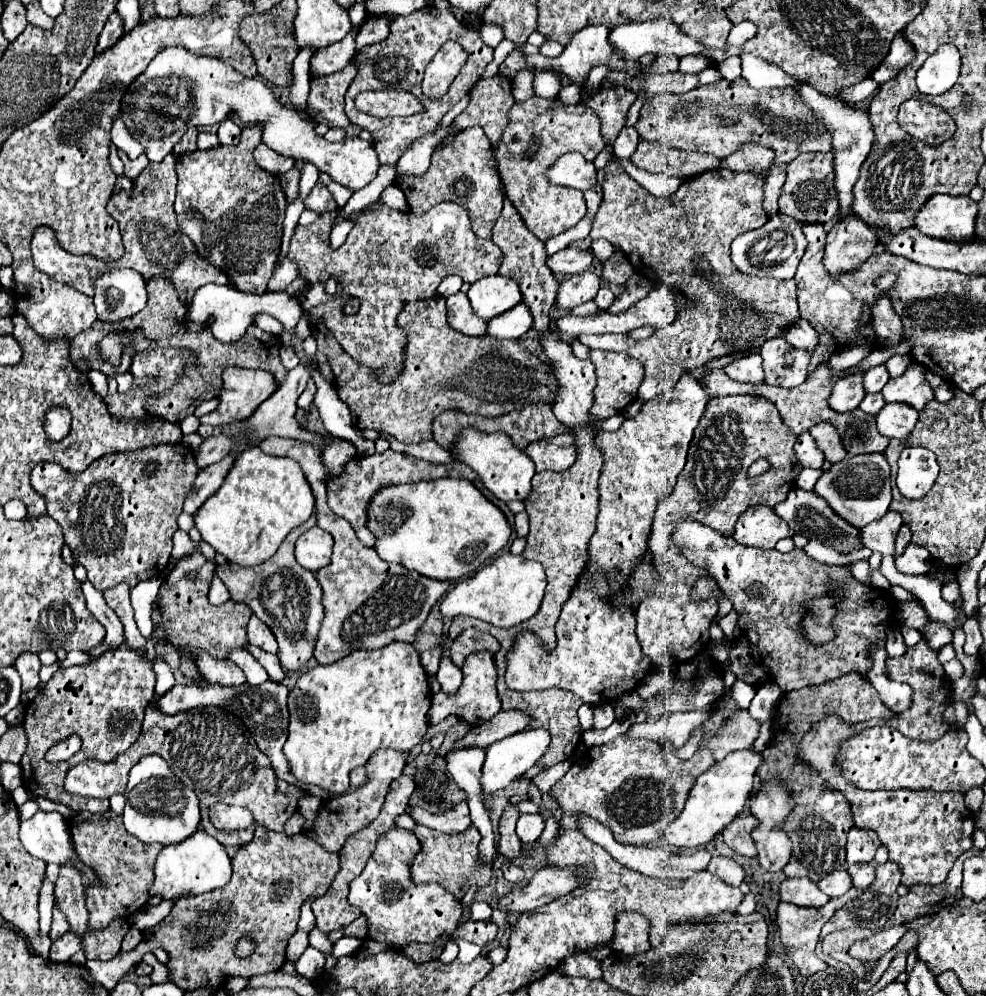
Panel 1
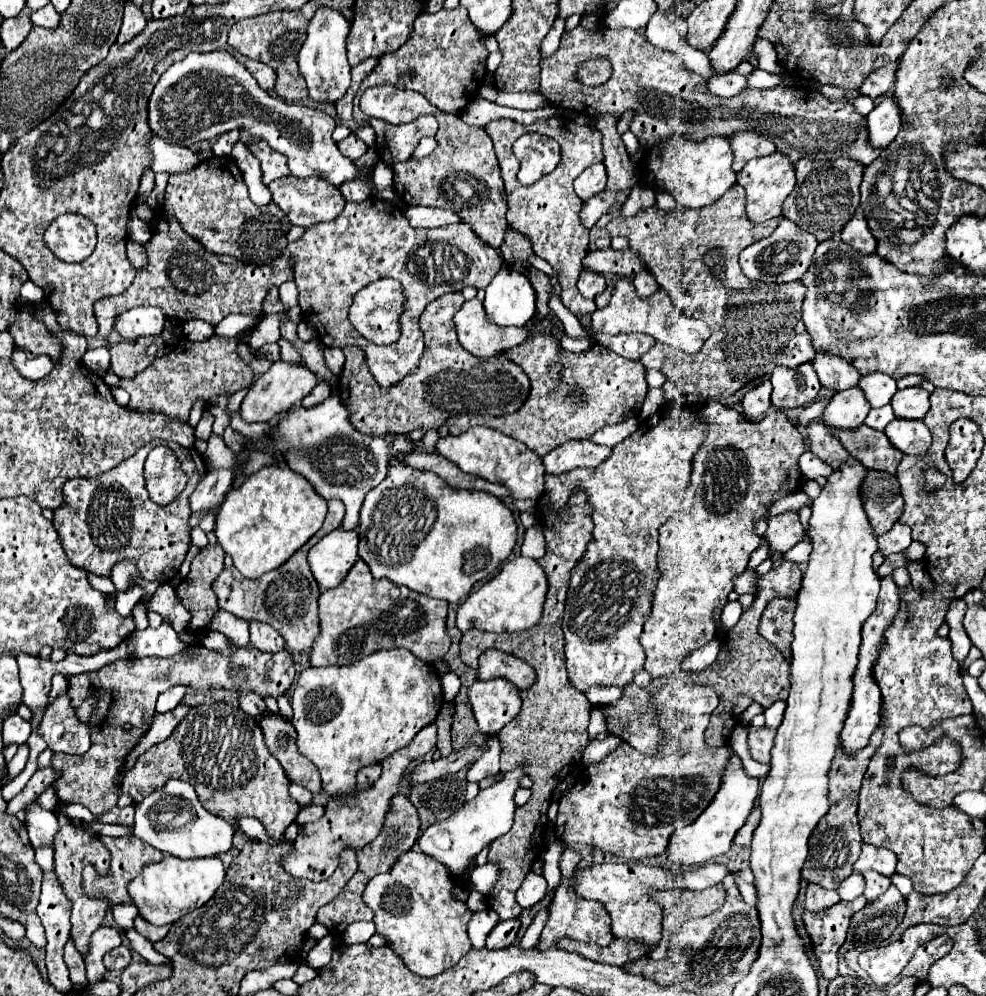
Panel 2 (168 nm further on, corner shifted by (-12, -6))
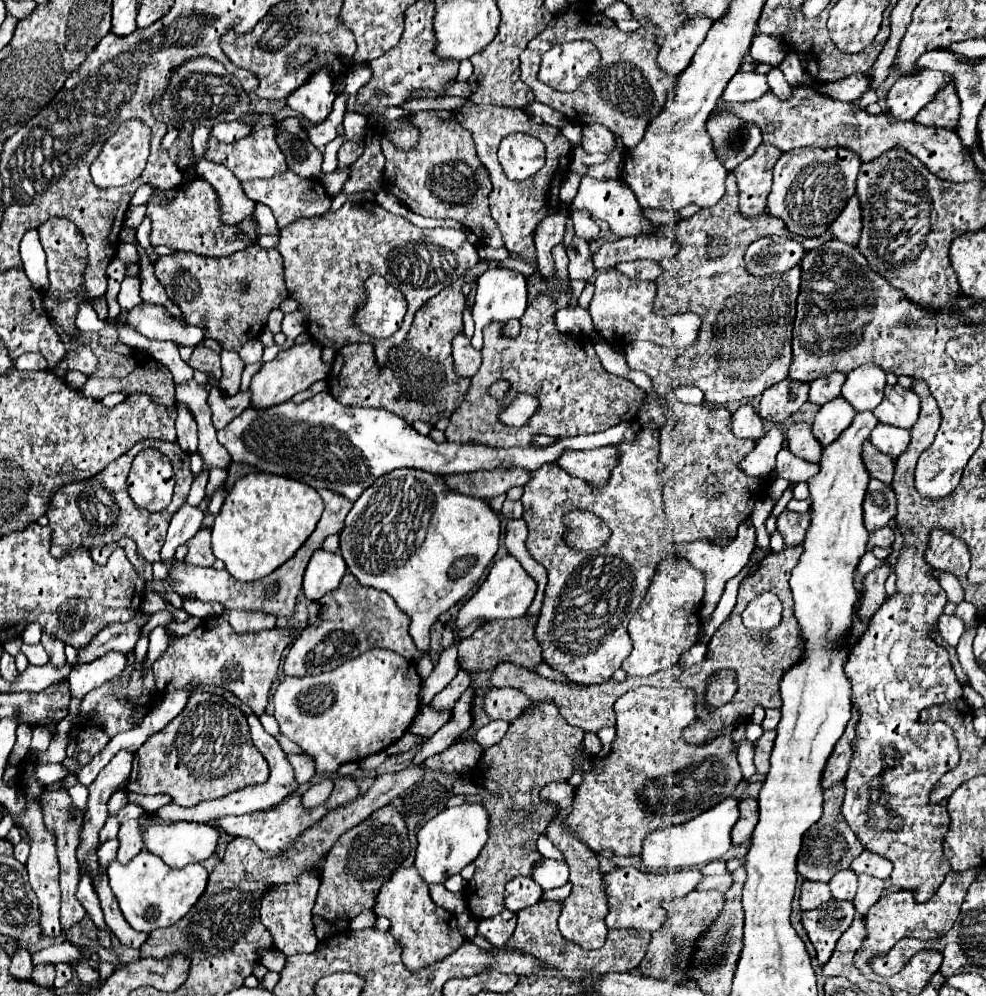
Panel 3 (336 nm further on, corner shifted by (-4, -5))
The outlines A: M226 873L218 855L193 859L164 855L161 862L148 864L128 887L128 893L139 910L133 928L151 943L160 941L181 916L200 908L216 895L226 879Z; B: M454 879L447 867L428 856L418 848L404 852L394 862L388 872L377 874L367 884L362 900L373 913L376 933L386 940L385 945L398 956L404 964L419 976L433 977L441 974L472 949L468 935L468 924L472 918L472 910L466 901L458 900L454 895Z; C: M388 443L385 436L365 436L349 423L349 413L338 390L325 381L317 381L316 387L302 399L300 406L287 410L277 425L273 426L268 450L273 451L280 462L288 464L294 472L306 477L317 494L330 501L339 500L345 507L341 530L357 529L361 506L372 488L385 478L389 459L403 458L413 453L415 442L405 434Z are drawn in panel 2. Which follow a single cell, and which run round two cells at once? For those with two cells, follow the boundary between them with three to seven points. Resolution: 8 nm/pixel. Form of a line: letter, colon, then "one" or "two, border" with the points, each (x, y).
A: two, border (139, 915), (158, 925), (164, 923), (171, 924)
B: one
C: two, border (333, 389), (320, 403), (312, 407), (300, 406)

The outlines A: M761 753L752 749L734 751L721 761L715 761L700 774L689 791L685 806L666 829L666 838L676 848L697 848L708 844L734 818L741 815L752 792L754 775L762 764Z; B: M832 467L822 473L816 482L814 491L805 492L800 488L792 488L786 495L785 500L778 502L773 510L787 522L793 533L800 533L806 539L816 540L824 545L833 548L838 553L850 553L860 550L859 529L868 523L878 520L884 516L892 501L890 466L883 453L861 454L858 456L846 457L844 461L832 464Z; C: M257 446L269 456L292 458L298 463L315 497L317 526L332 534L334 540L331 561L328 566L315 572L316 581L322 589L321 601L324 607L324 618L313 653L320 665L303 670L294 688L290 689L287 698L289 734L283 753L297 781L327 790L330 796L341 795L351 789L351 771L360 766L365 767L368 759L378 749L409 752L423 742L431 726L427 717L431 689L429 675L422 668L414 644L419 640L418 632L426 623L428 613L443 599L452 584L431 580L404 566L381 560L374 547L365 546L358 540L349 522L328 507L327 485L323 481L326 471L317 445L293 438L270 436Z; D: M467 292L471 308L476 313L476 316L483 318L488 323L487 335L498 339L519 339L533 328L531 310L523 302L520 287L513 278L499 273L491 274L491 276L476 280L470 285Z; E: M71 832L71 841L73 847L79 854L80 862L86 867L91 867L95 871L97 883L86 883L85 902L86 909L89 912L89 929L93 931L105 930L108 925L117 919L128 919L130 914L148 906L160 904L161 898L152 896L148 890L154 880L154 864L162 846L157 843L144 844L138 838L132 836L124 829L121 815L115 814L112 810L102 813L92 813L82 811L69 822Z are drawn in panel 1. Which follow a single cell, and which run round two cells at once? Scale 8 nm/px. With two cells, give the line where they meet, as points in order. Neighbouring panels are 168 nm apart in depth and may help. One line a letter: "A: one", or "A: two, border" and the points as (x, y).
A: one
B: two, border (813, 492), (817, 493), (835, 513), (858, 529)
C: two, border (413, 645), (406, 641), (395, 640), (374, 649), (356, 649), (331, 663), (320, 665)
D: two, border (522, 302), (504, 312), (486, 322)
E: one

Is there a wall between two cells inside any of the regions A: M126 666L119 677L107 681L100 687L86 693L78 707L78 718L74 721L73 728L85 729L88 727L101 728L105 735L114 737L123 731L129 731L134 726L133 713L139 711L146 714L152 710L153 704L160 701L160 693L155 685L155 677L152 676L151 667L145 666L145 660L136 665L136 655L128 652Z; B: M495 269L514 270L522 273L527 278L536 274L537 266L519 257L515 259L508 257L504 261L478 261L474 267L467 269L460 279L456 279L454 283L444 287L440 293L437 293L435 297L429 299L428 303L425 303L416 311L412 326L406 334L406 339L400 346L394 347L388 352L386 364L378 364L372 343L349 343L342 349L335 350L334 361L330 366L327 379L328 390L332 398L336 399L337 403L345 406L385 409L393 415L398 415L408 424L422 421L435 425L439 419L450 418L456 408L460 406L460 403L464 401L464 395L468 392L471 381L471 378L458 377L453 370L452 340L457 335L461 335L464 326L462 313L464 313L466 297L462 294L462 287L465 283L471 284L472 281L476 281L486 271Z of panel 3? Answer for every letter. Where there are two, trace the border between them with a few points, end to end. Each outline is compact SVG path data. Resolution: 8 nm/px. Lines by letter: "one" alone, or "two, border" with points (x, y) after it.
A: one
B: one

